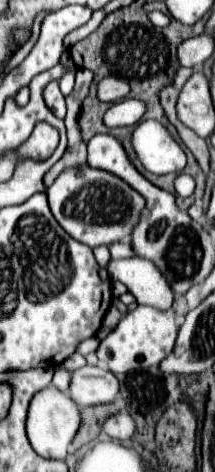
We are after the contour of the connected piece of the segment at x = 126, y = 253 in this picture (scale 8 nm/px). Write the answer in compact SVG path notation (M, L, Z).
M117 242L117 244L111 244L109 250L111 250L111 256L113 256L115 260L117 260L117 258L131 258L131 256L137 256L137 254L133 252L133 248L131 248L129 242Z

